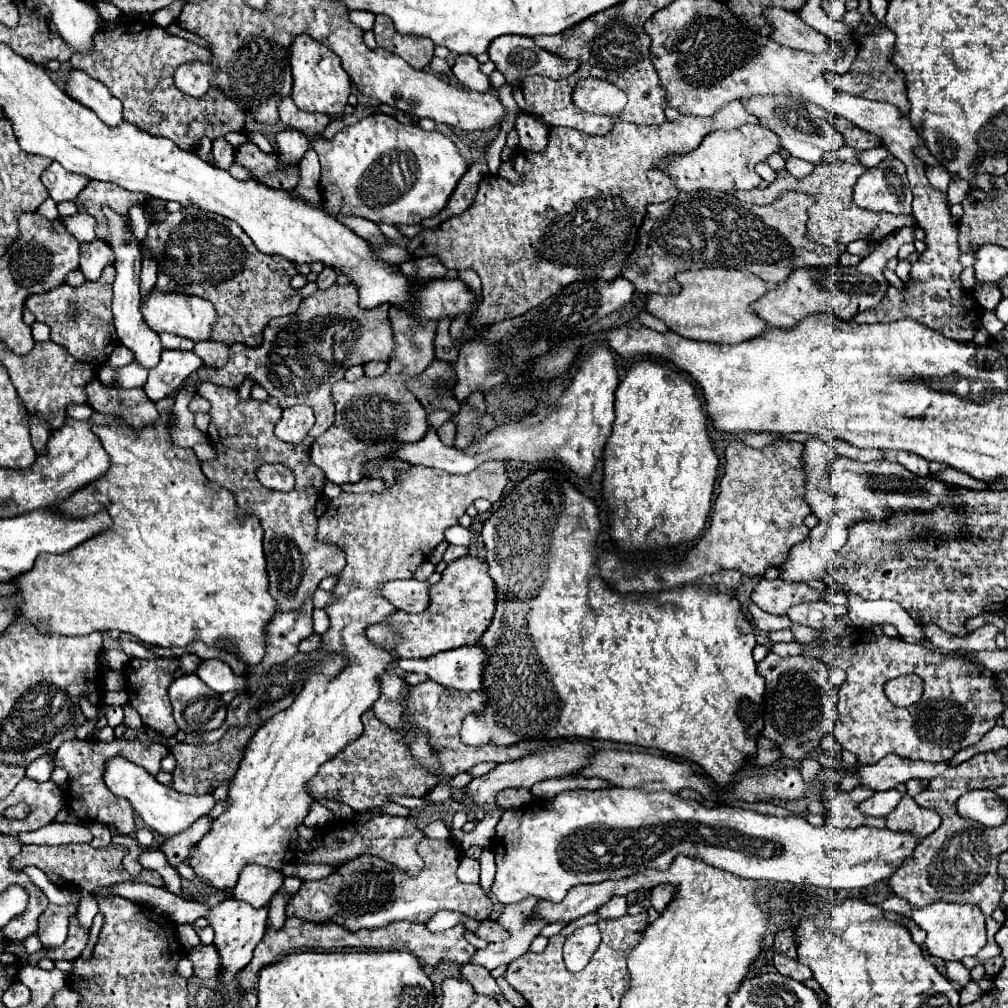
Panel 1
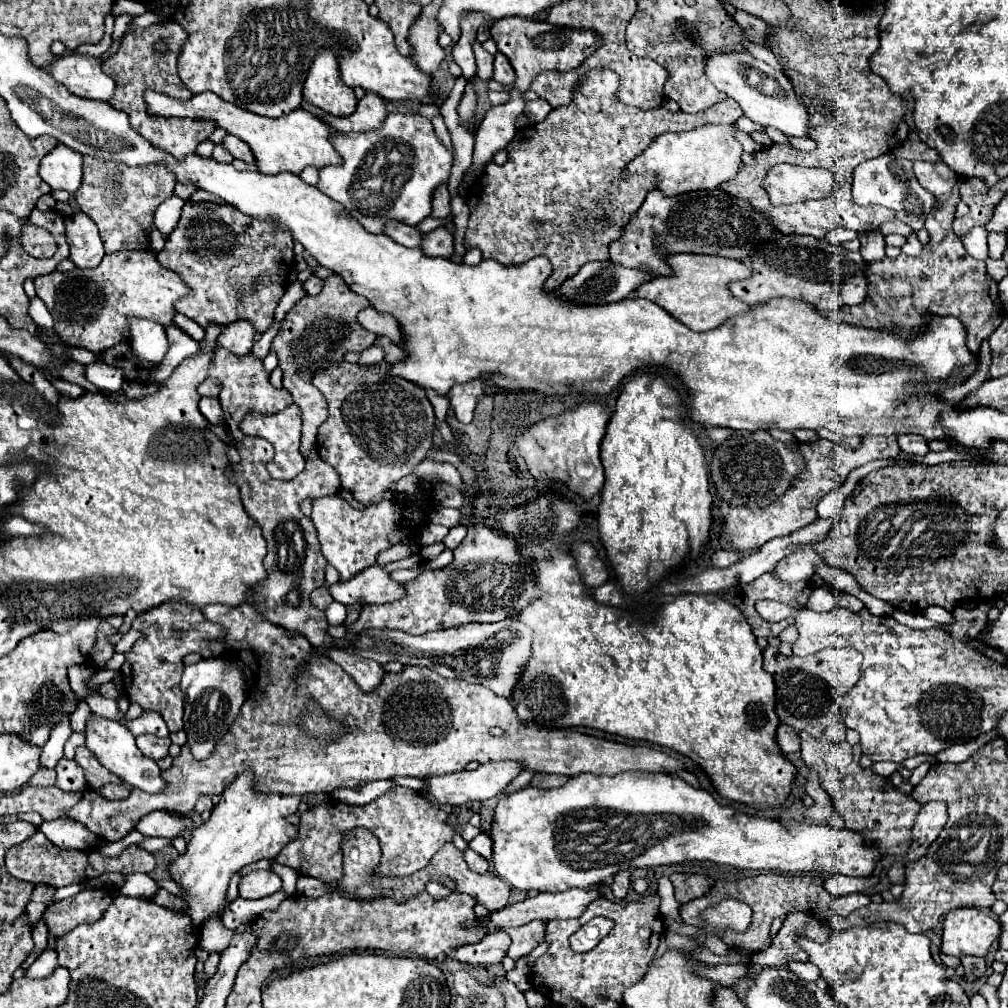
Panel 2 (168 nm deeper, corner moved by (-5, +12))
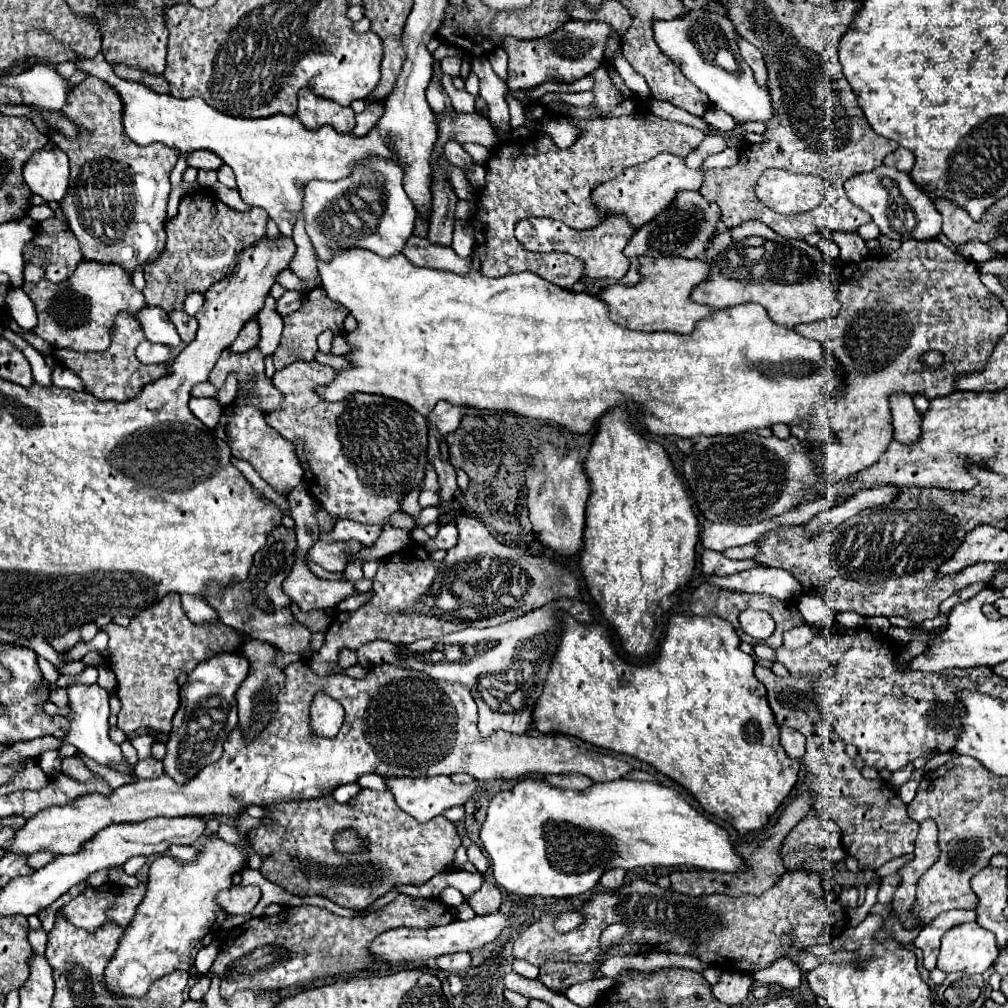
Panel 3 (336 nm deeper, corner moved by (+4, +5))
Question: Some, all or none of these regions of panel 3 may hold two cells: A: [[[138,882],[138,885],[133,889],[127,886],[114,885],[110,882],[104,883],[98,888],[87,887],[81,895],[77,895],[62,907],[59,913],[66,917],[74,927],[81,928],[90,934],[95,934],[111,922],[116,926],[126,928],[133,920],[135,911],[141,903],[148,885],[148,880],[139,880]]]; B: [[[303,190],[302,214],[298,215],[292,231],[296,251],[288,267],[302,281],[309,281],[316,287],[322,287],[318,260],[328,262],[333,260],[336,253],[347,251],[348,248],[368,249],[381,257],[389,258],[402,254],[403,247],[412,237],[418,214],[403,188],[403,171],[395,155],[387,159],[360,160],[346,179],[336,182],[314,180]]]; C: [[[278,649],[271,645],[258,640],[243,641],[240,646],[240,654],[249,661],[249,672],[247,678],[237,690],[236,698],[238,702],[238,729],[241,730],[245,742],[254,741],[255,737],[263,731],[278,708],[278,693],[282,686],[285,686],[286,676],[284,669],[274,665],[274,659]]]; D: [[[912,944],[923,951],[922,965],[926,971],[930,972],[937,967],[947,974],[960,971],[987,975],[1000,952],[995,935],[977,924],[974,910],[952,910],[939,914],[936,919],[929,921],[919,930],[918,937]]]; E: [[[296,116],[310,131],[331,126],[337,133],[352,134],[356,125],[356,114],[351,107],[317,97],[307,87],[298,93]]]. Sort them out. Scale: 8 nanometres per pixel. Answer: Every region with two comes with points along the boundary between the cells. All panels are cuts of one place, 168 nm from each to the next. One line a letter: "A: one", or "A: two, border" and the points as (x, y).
A: one
B: two, border (302, 214), (304, 230), (318, 259)
C: one
D: two, border (975, 922), (962, 922), (949, 928), (942, 935), (935, 960), (936, 966)
E: one

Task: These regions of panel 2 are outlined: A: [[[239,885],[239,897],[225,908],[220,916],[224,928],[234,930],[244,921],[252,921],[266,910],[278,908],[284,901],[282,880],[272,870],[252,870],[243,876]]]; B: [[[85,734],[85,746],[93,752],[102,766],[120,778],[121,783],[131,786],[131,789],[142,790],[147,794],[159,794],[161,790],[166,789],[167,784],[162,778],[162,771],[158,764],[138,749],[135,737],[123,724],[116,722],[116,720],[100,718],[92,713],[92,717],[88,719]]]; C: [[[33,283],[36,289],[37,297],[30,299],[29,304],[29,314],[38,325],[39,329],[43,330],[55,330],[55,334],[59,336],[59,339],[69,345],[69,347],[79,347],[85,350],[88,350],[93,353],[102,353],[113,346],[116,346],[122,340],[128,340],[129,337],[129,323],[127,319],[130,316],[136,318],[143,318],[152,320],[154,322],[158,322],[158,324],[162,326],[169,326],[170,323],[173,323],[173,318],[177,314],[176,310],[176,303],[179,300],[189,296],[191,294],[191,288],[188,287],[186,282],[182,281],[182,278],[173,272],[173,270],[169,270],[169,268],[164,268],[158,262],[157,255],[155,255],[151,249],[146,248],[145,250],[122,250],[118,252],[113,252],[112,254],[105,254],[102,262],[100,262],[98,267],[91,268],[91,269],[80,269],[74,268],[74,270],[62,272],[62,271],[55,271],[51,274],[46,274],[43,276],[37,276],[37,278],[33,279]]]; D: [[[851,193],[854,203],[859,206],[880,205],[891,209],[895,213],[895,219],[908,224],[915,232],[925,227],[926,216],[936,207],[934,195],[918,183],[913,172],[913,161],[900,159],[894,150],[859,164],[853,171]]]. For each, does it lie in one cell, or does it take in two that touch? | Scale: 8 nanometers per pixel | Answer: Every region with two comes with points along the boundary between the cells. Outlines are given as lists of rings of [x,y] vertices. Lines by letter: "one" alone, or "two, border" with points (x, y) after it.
A: two, border (280, 888), (278, 891), (260, 898), (239, 897)
B: one
C: two, border (37, 296), (53, 319), (53, 329)
D: one

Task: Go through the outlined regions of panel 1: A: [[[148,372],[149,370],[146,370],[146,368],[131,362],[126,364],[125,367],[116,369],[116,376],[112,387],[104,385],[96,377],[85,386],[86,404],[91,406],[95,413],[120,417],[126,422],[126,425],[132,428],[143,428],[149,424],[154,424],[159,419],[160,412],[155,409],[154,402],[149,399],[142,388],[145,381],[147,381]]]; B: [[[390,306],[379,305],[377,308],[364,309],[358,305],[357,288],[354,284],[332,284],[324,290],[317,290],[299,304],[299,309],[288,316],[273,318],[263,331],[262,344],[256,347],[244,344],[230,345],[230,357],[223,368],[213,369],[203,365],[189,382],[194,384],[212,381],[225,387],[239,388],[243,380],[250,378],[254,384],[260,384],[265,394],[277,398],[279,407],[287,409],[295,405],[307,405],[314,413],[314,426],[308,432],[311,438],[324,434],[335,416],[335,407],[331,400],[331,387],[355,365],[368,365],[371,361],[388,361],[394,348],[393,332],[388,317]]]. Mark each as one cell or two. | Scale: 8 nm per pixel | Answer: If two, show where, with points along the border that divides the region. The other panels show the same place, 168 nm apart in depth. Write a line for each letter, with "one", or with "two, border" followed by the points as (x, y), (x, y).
A: two, border (112, 387), (127, 388), (141, 387)
B: one

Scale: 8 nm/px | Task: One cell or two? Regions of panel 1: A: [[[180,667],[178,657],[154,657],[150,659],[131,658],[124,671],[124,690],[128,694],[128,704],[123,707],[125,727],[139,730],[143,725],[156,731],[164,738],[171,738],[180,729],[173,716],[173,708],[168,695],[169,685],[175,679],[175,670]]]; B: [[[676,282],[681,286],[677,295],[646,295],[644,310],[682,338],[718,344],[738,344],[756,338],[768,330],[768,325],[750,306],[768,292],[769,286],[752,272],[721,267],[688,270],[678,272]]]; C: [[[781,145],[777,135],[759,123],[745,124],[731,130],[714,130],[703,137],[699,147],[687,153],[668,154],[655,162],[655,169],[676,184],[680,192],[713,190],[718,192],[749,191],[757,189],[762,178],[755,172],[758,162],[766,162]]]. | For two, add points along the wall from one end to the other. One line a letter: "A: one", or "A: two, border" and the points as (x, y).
A: two, border (128, 704), (137, 712), (144, 724)
B: one
C: one

